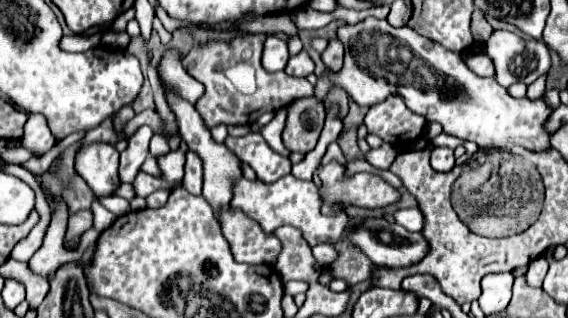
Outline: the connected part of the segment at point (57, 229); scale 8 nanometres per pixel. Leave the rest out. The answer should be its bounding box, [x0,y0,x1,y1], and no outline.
[28,202,100,278]

